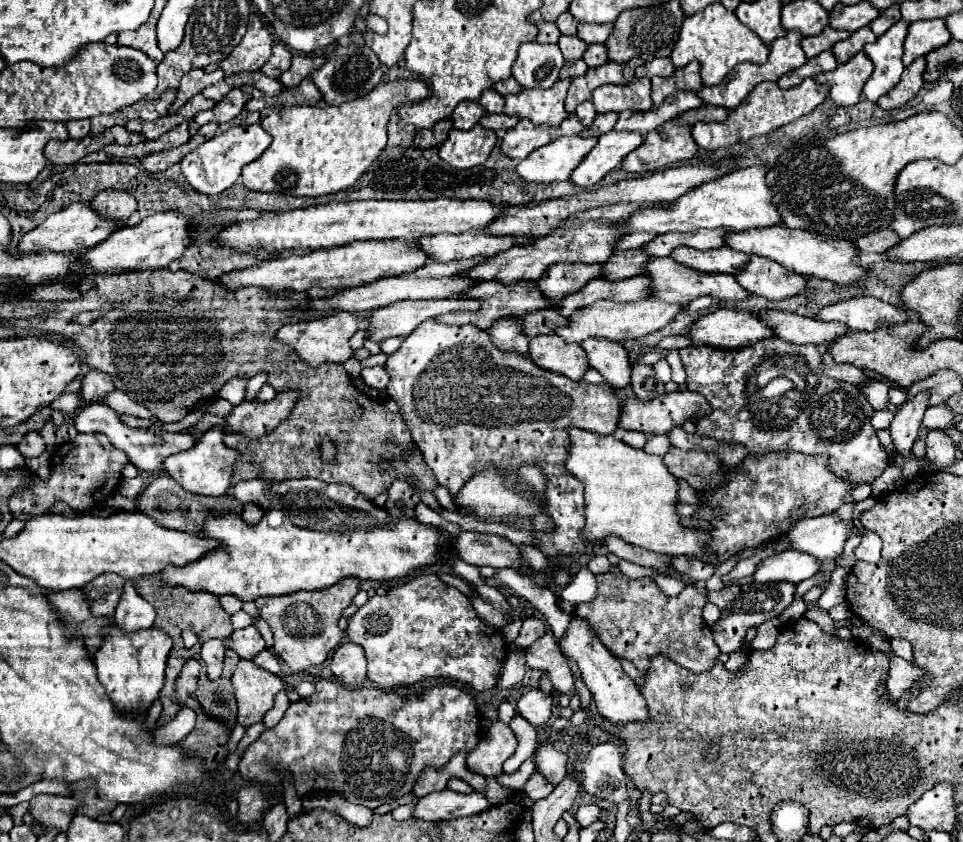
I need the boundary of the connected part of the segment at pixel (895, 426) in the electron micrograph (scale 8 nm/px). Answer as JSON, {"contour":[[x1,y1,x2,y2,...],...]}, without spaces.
{"contour":[[919,393,911,401,903,403,899,407,899,411,895,413,895,419,889,425,893,445,899,453,909,453,919,435,919,425,921,425,923,413,929,407,929,405,925,405,925,397,929,397,929,393]]}

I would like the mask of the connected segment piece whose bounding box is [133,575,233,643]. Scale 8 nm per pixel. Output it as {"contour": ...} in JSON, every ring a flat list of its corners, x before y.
{"contour":[[153,575,153,577,141,577,133,581,135,591,153,605,157,617,153,627,165,631,171,639,181,639,181,631,185,627,193,627,199,635,199,643,205,643,213,637,217,639,225,639,233,633,231,621,229,621,229,613,223,611,223,607,219,605,219,597,207,591,189,591,183,585,171,585,167,581,163,581,161,577]]}

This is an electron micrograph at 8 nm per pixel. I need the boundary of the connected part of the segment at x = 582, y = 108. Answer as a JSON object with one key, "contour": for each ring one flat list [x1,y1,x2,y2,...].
{"contour":[[583,101,583,103,575,109,575,113,577,113,579,121,581,121,585,127,589,127,589,125,595,121,595,115,597,115,597,111,595,111,595,107,593,107,591,101]]}

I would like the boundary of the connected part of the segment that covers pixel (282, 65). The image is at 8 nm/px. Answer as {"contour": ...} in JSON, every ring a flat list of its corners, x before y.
{"contour":[[279,41,273,43,273,55,269,57,269,61,261,67,261,71,269,77,279,77,283,71,287,71,291,67,291,57,293,53]]}

